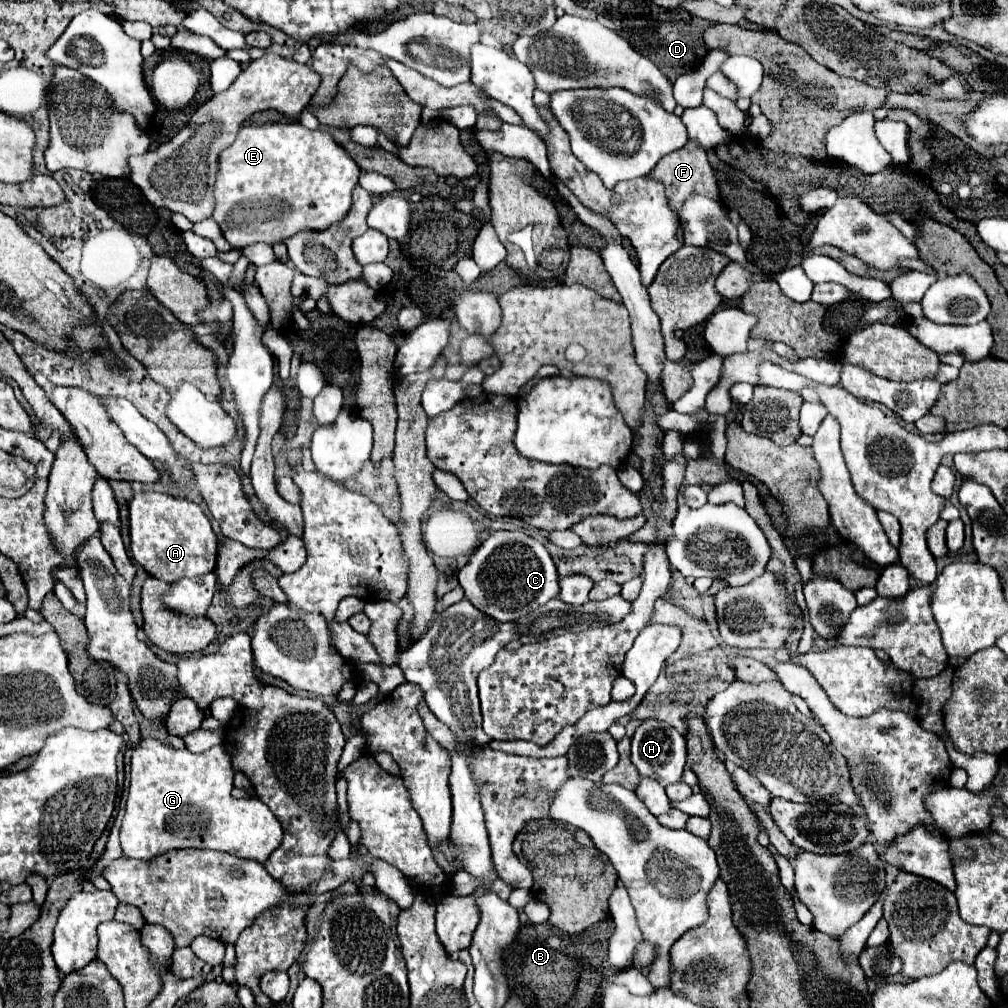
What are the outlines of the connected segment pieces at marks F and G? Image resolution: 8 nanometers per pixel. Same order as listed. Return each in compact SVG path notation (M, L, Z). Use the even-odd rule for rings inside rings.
M687 142L683 148L667 154L665 158L661 158L661 162L649 172L649 178L655 178L657 182L663 182L665 186L665 194L669 200L671 210L675 210L679 214L683 202L691 196L691 194L707 194L709 198L715 198L719 202L719 184L717 178L713 174L713 168L709 166L707 154L705 150L697 144L697 142Z
M147 738L147 740L139 740L139 744L135 746L133 750L133 758L131 758L131 786L129 786L129 796L127 796L127 810L125 810L125 816L123 816L123 824L121 824L121 848L123 848L123 854L127 858L155 858L167 850L173 850L173 848L211 848L211 850L221 850L221 852L229 852L237 858L247 858L247 860L255 860L255 862L265 862L269 858L269 854L281 844L281 838L283 838L283 828L279 824L279 820L275 818L275 814L269 810L267 804L263 804L259 798L249 798L249 800L235 800L231 796L231 790L233 790L233 768L231 768L231 756L229 752L225 750L225 746L215 746L203 754L193 754L189 750L177 750L177 748L171 748L167 744L163 744L161 740L153 740L153 738Z

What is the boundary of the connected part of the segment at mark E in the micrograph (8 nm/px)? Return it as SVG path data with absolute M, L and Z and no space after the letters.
M299 122L243 126L235 142L219 156L213 190L215 210L211 218L219 224L225 240L233 248L245 248L257 242L273 246L297 232L325 230L333 222L343 220L351 210L351 192L359 182L359 174L361 170L349 152L323 130L309 130Z

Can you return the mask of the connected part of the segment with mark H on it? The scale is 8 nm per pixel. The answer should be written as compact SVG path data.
M643 720L631 738L631 762L635 764L641 776L655 778L661 786L669 786L681 780L685 768L685 756L687 756L685 736L667 722Z

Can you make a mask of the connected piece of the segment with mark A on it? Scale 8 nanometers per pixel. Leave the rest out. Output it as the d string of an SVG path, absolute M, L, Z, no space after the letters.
M141 490L129 502L131 554L155 578L175 582L179 578L203 576L215 570L217 536L203 510L185 498Z

